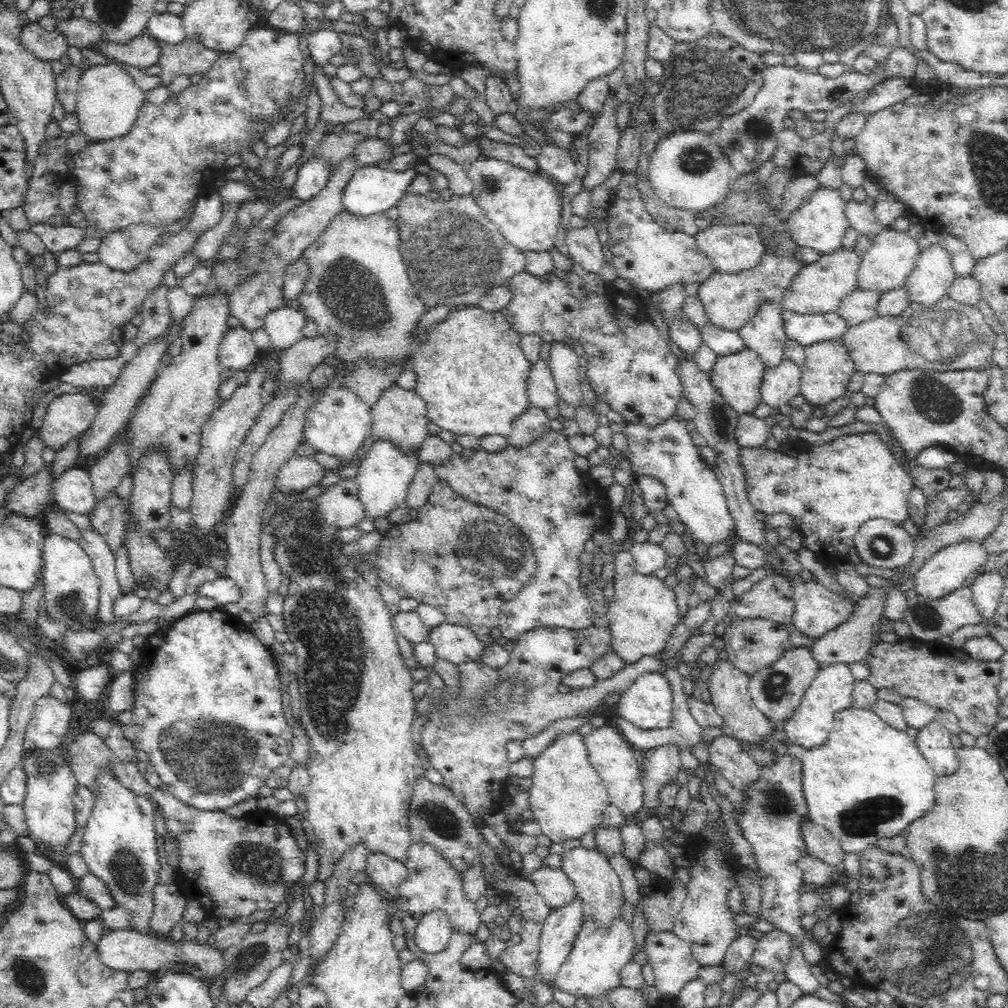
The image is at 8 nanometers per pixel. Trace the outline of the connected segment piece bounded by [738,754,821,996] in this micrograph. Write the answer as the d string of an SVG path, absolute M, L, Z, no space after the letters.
M784 755L776 758L776 768L762 768L762 774L754 786L745 791L748 799L742 802L746 807L744 816L738 818L738 826L752 846L757 858L761 884L760 909L763 918L778 925L778 929L790 937L790 954L785 974L801 994L812 996L820 990L820 982L814 976L814 964L804 956L804 940L806 932L802 928L802 915L798 910L798 890L803 883L801 870L797 867L797 860L806 853L805 844L800 832L801 818L807 814L807 802L804 798L801 785L801 761Z

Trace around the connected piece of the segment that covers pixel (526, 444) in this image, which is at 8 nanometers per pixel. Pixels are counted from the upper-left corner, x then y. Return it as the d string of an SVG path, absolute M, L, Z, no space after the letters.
M531 405L512 426L510 438L506 444L516 451L524 451L530 448L534 442L546 438L550 434L550 416L546 410L536 405Z

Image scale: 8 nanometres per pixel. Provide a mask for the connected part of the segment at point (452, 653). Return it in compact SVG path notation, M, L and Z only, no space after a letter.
M444 621L429 631L428 640L434 644L436 655L458 664L478 660L487 645L466 625Z

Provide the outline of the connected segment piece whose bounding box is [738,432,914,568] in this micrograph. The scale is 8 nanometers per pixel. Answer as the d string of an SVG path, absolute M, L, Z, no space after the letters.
M876 433L842 435L825 444L812 444L808 450L796 452L794 456L766 449L765 446L740 447L739 450L738 463L744 471L747 496L754 511L762 512L766 517L774 514L788 516L789 529L798 534L800 548L814 552L825 567L834 568L845 560L848 550L854 547L854 538L868 520L886 518L902 524L909 518L907 505L914 488L912 480Z

